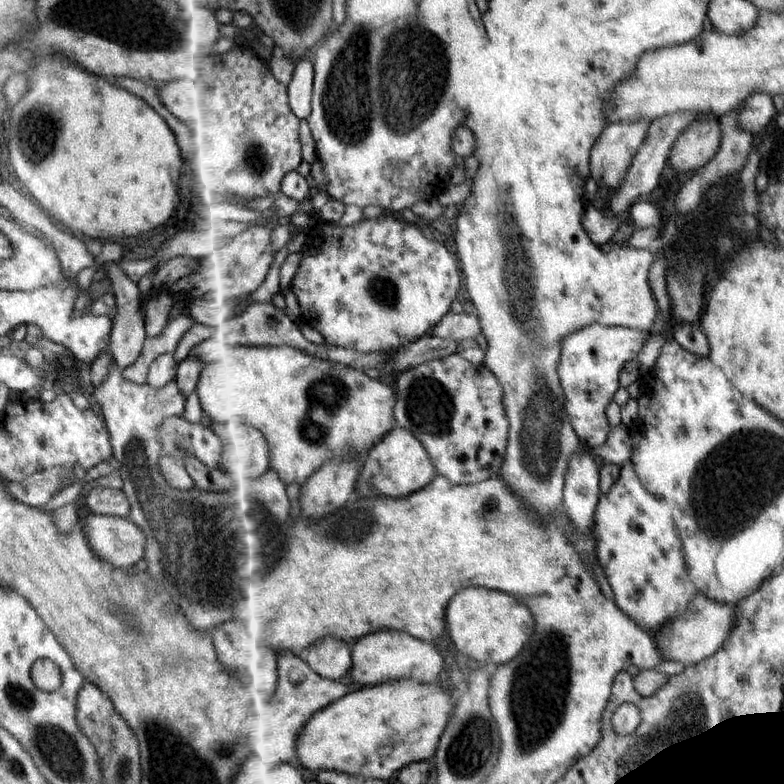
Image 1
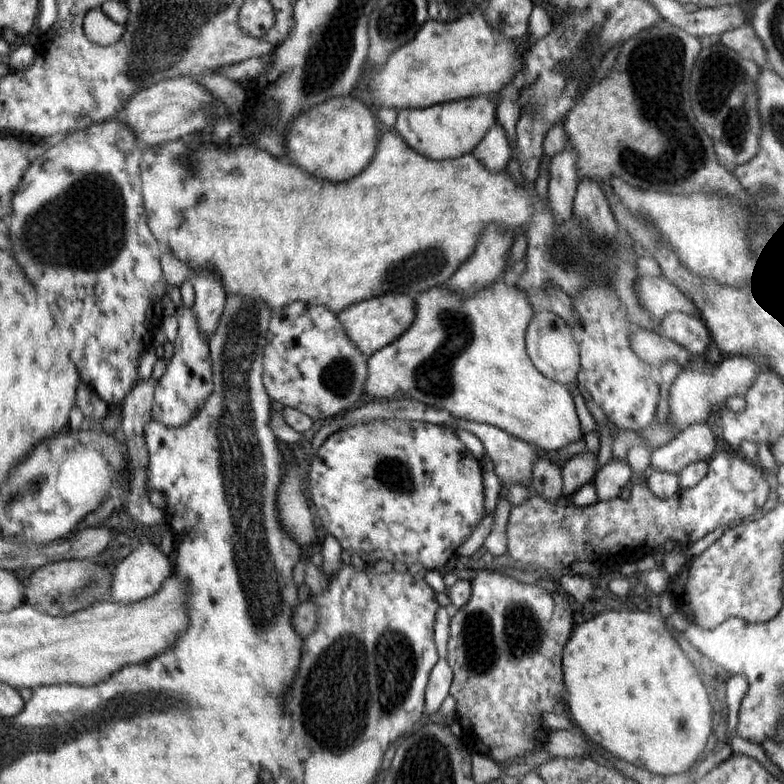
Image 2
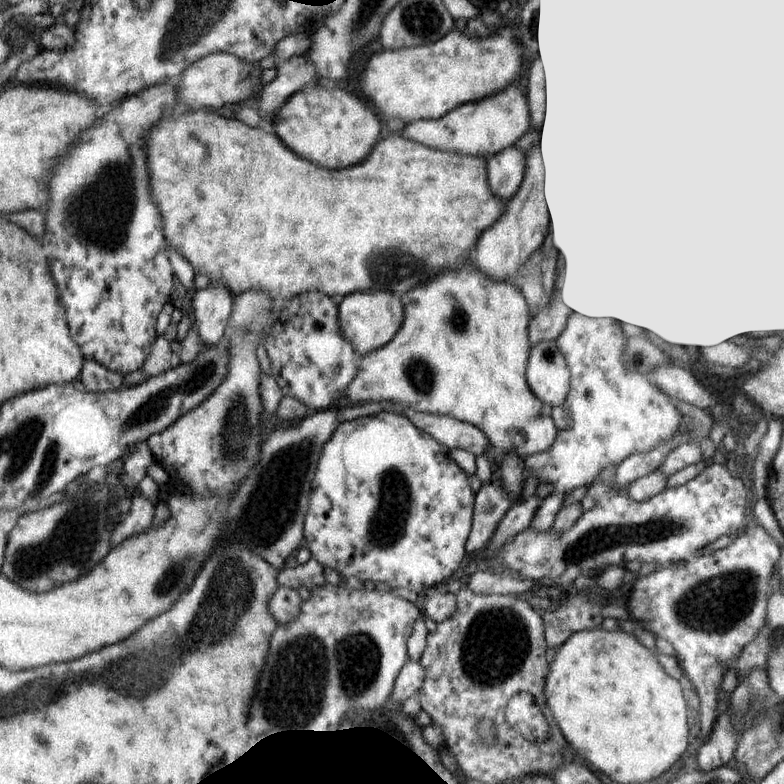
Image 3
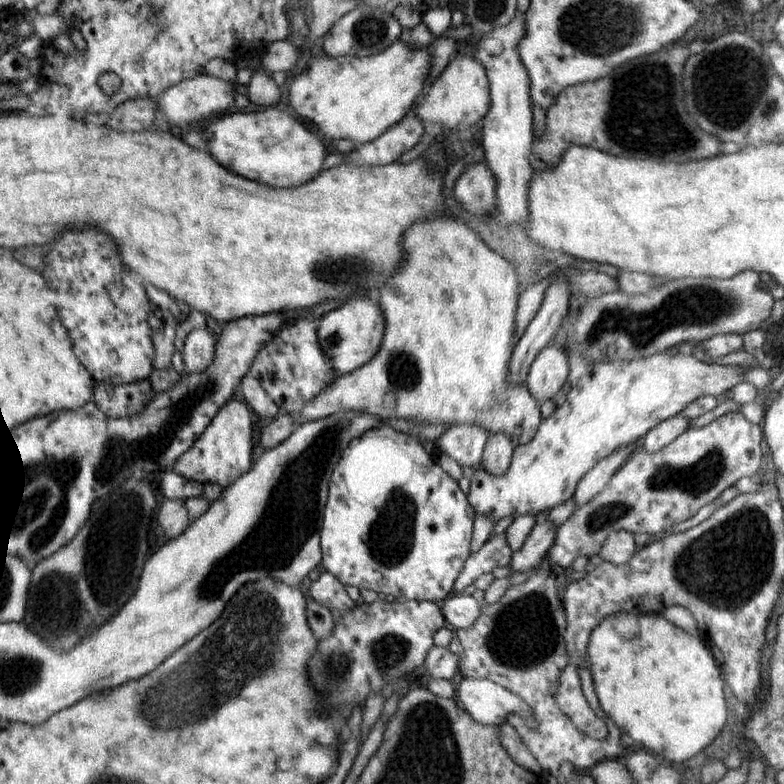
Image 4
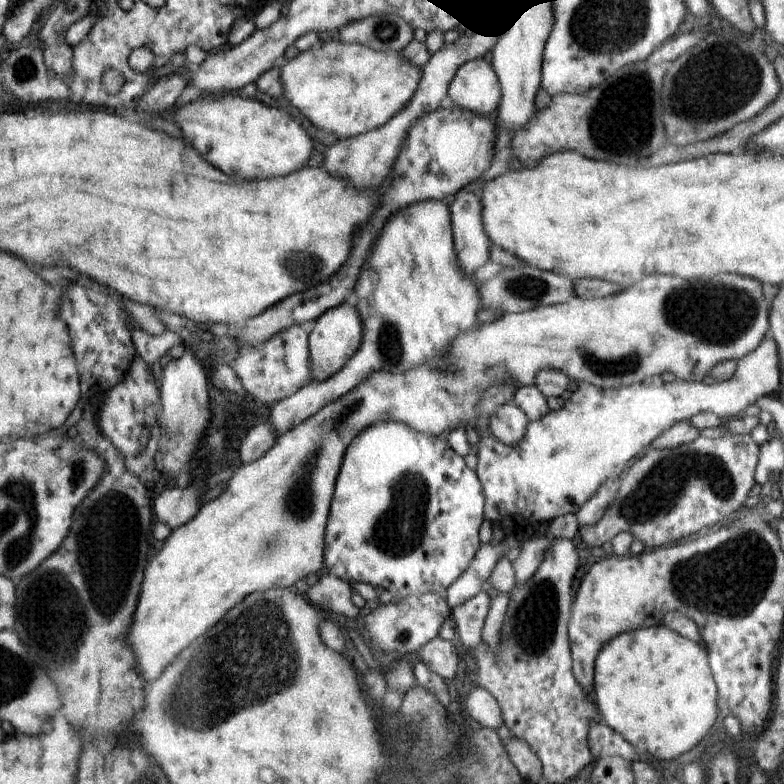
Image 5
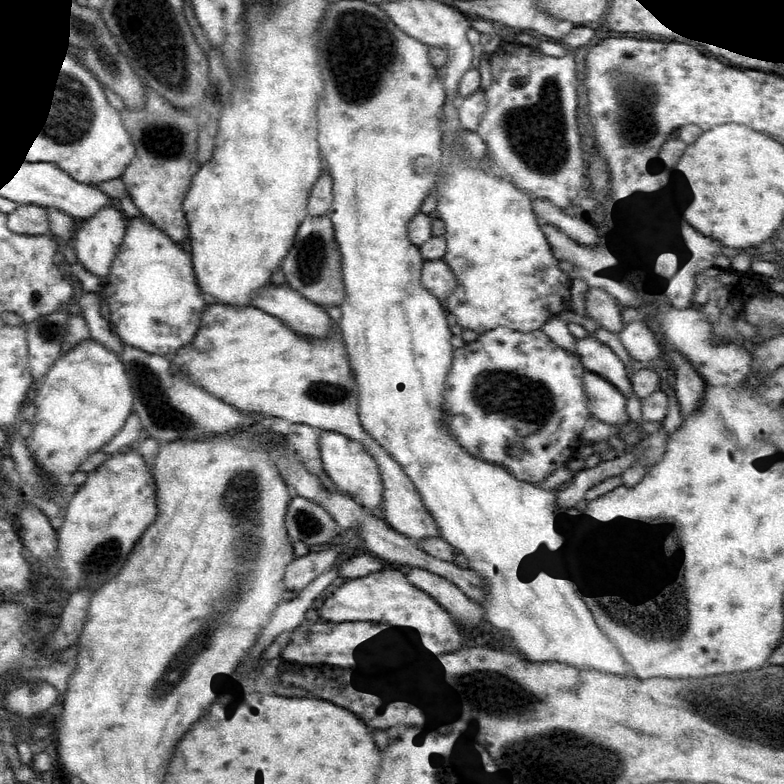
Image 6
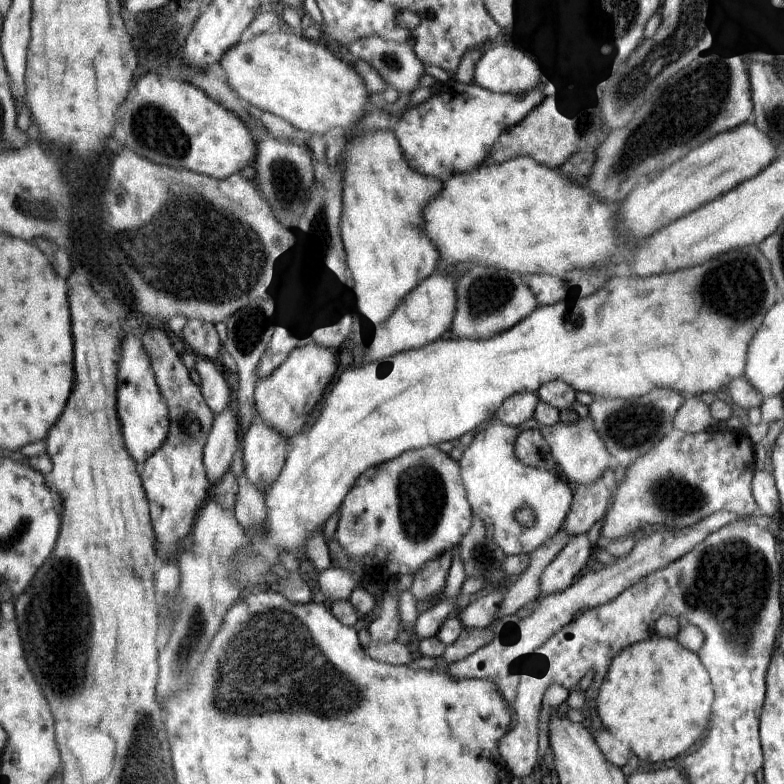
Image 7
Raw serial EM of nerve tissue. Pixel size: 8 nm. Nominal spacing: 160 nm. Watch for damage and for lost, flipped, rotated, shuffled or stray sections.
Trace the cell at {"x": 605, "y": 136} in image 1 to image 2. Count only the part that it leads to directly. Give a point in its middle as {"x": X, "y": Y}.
{"x": 137, "y": 576}

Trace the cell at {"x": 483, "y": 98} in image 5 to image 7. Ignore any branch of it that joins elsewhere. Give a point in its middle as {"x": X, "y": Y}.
{"x": 504, "y": 69}

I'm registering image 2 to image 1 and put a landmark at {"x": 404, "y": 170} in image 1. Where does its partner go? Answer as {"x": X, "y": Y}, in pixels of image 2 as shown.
{"x": 350, "y": 597}

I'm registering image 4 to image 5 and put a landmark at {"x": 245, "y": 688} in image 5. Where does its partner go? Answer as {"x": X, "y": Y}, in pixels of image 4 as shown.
{"x": 245, "y": 686}

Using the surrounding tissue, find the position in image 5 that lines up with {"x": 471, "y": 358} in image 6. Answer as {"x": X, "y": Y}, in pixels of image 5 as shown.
{"x": 439, "y": 464}

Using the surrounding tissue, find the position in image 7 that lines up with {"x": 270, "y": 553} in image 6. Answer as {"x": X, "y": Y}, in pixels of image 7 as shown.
{"x": 212, "y": 300}

